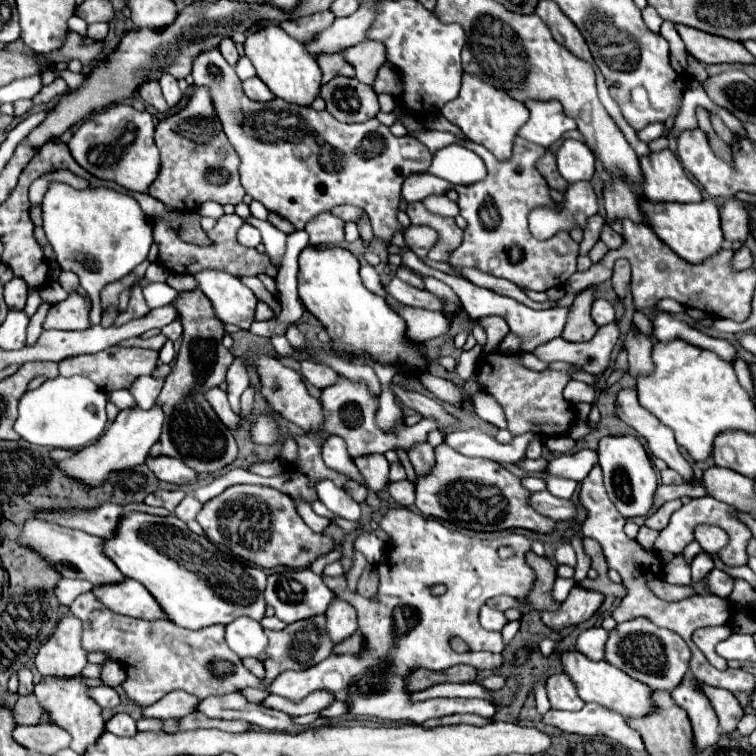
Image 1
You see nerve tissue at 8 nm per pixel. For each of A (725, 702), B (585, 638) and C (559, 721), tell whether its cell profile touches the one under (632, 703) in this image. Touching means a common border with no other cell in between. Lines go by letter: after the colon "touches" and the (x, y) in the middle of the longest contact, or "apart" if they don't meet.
A: apart
B: touches (588, 657)
C: touches (607, 707)

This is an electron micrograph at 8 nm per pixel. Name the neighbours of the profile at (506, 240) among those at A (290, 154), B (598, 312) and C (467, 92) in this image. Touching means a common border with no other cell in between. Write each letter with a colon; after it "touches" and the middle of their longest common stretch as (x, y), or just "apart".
A: touches (421, 142)
B: apart
C: touches (491, 151)

